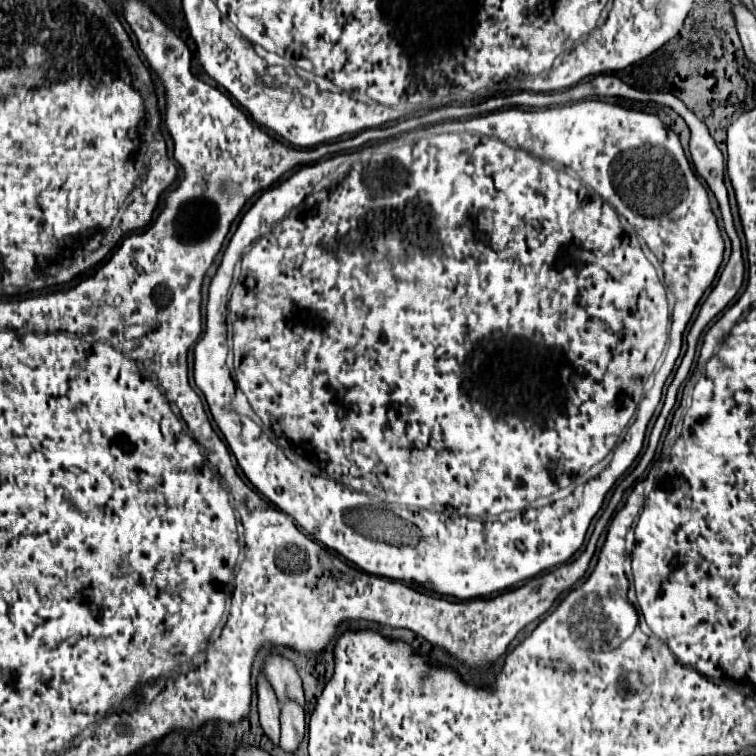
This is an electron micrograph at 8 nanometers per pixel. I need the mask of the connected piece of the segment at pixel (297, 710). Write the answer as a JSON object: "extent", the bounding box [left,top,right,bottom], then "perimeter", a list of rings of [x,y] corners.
{"extent":[280,699,306,751],"perimeter":[[[286,699],[280,705],[280,747],[286,751],[296,751],[300,741],[304,739],[306,723],[304,709],[292,699]]]}

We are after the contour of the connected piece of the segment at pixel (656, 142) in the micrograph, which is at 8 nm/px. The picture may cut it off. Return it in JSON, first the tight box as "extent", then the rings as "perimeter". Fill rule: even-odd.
{"extent":[194,97,731,601],"perimeter":[[[593,97],[593,98],[588,98],[588,99],[584,99],[584,100],[581,100],[581,101],[574,101],[574,102],[570,102],[570,103],[566,103],[566,104],[564,104],[564,105],[550,105],[550,107],[526,107],[526,108],[527,108],[527,110],[526,110],[526,111],[524,111],[524,109],[520,109],[520,108],[519,108],[519,107],[504,107],[504,109],[496,109],[496,111],[490,111],[490,113],[482,113],[482,117],[472,117],[472,118],[469,118],[469,119],[465,119],[465,120],[455,120],[455,121],[445,121],[445,122],[442,122],[442,123],[438,123],[438,124],[436,124],[436,125],[432,125],[432,126],[429,126],[429,127],[426,127],[426,128],[418,128],[418,129],[416,129],[416,130],[413,130],[413,131],[410,131],[410,132],[407,132],[407,133],[405,133],[405,134],[404,134],[404,135],[402,135],[402,136],[401,136],[401,137],[398,137],[398,138],[391,138],[391,139],[388,139],[388,140],[384,140],[384,141],[381,141],[381,142],[378,142],[378,143],[375,143],[375,144],[372,144],[372,145],[365,145],[365,146],[364,146],[364,147],[362,147],[362,148],[360,148],[360,149],[357,149],[357,150],[356,150],[356,151],[352,151],[352,152],[348,152],[348,153],[340,153],[340,154],[337,154],[337,155],[335,155],[335,156],[332,156],[332,157],[330,157],[330,158],[328,158],[328,159],[326,159],[326,161],[320,161],[320,163],[316,163],[316,165],[308,165],[308,167],[302,167],[302,169],[300,169],[300,171],[298,171],[298,173],[294,173],[294,175],[292,175],[292,177],[290,177],[290,179],[286,179],[286,181],[284,181],[284,183],[280,183],[280,185],[276,185],[276,187],[272,187],[272,189],[268,189],[268,191],[264,191],[264,193],[262,193],[262,195],[260,195],[260,199],[258,199],[258,201],[256,201],[256,203],[254,203],[254,205],[252,205],[252,207],[250,207],[250,209],[248,209],[248,211],[246,211],[246,215],[244,215],[244,217],[242,217],[242,221],[240,221],[240,225],[238,225],[238,229],[236,229],[236,233],[234,233],[234,237],[232,237],[232,239],[230,239],[230,245],[228,245],[228,247],[226,247],[226,251],[224,251],[224,255],[223,255],[223,257],[222,257],[222,263],[220,263],[220,267],[218,267],[218,273],[216,273],[216,275],[214,275],[214,279],[212,279],[212,281],[211,281],[211,283],[210,283],[210,289],[208,289],[208,303],[206,303],[206,331],[204,331],[204,335],[202,335],[202,337],[200,337],[200,341],[198,341],[198,343],[196,343],[196,347],[194,347],[194,381],[196,381],[196,385],[198,385],[198,387],[200,387],[200,391],[202,391],[202,393],[204,393],[204,397],[206,397],[206,401],[208,401],[208,407],[210,407],[210,413],[212,413],[212,417],[214,417],[214,421],[216,421],[216,425],[218,425],[218,429],[220,429],[220,431],[222,431],[222,435],[224,435],[224,439],[226,439],[226,443],[228,443],[228,447],[230,447],[230,451],[232,451],[232,453],[234,453],[234,457],[236,457],[236,461],[238,461],[238,465],[240,465],[240,469],[242,469],[242,471],[244,471],[244,475],[246,475],[246,477],[248,477],[248,481],[250,481],[250,483],[252,483],[252,485],[254,485],[254,487],[256,487],[256,489],[258,489],[258,492],[259,492],[259,493],[262,493],[262,495],[264,495],[264,496],[265,496],[265,497],[266,497],[266,498],[267,498],[267,499],[268,499],[268,500],[269,500],[269,501],[271,501],[271,502],[273,502],[273,504],[274,504],[274,505],[276,505],[276,507],[278,507],[278,509],[280,509],[280,511],[284,511],[284,513],[288,513],[288,515],[290,515],[290,517],[294,517],[294,519],[296,519],[296,523],[298,523],[298,525],[300,525],[300,527],[302,527],[302,529],[304,529],[304,531],[306,531],[306,533],[310,533],[310,535],[312,535],[312,537],[314,537],[314,539],[316,539],[316,541],[320,541],[320,543],[324,543],[324,545],[326,545],[326,547],[330,547],[330,549],[334,549],[334,551],[338,551],[338,553],[340,553],[340,555],[344,555],[344,557],[346,557],[346,559],[348,559],[348,561],[352,561],[352,563],[354,563],[354,565],[358,565],[358,567],[360,567],[360,569],[362,569],[362,571],[366,571],[366,573],[372,573],[372,575],[378,575],[378,577],[388,577],[388,579],[396,579],[396,581],[404,581],[404,583],[418,583],[418,585],[422,585],[422,587],[426,587],[426,589],[430,589],[430,591],[434,591],[434,593],[440,593],[440,595],[448,595],[448,597],[454,597],[454,599],[460,599],[460,601],[464,601],[464,599],[472,599],[472,597],[484,597],[484,595],[492,595],[492,593],[498,593],[498,591],[504,591],[504,589],[508,589],[508,587],[512,587],[512,585],[518,585],[518,583],[522,583],[522,581],[528,581],[528,579],[532,579],[532,577],[536,577],[536,575],[538,575],[538,573],[542,573],[542,571],[548,571],[548,569],[552,569],[552,567],[556,567],[556,565],[562,565],[562,563],[566,563],[566,561],[568,561],[568,559],[570,559],[570,557],[572,557],[572,558],[571,558],[571,559],[570,559],[570,560],[569,560],[569,561],[570,561],[570,562],[572,562],[572,561],[574,561],[574,559],[576,559],[576,557],[578,557],[578,555],[580,555],[580,553],[582,553],[582,551],[583,551],[583,550],[584,550],[584,549],[585,549],[585,547],[586,547],[586,544],[587,544],[587,542],[588,542],[588,541],[589,541],[589,539],[590,539],[590,537],[591,537],[591,535],[592,535],[592,533],[593,533],[593,530],[594,530],[594,528],[595,528],[595,524],[596,524],[596,522],[597,522],[597,521],[598,521],[598,519],[599,519],[599,518],[600,518],[600,517],[601,517],[601,515],[602,515],[602,514],[603,514],[603,512],[604,512],[604,510],[605,510],[605,509],[606,509],[606,507],[607,507],[607,505],[608,505],[608,503],[609,503],[609,501],[610,501],[610,499],[611,499],[611,497],[612,497],[612,495],[613,495],[613,492],[614,492],[614,489],[615,489],[615,487],[613,487],[613,488],[612,488],[612,489],[611,489],[611,490],[610,490],[610,487],[612,487],[612,485],[614,485],[614,483],[616,483],[616,479],[618,479],[618,477],[620,477],[620,475],[622,475],[622,473],[624,473],[624,471],[626,471],[626,469],[628,469],[628,467],[630,467],[630,465],[632,465],[632,463],[633,463],[633,465],[632,465],[632,466],[631,466],[631,467],[630,467],[630,468],[629,468],[629,469],[628,469],[628,470],[627,470],[627,472],[626,472],[626,474],[625,474],[625,475],[627,475],[627,474],[628,474],[628,473],[630,473],[630,472],[631,472],[631,471],[632,471],[632,470],[633,470],[633,469],[634,469],[634,467],[635,467],[635,466],[636,466],[636,465],[637,465],[637,463],[638,463],[638,462],[639,462],[639,460],[640,460],[640,458],[641,458],[641,455],[642,455],[642,454],[640,454],[640,455],[639,455],[639,456],[638,456],[638,453],[640,453],[640,449],[642,449],[642,443],[644,443],[644,445],[643,445],[643,451],[644,451],[644,450],[645,450],[645,449],[646,449],[646,447],[647,447],[647,444],[648,444],[648,441],[649,441],[649,436],[650,436],[650,433],[651,433],[651,431],[652,431],[652,428],[653,428],[653,426],[654,426],[654,423],[655,423],[655,421],[656,421],[656,419],[657,419],[657,417],[658,417],[658,415],[659,415],[659,414],[660,414],[660,411],[661,411],[661,409],[662,409],[662,407],[663,407],[663,403],[664,403],[664,399],[665,399],[665,396],[666,396],[666,392],[667,392],[667,389],[668,389],[668,387],[669,387],[669,385],[670,385],[670,384],[671,384],[671,382],[672,382],[672,381],[673,381],[673,378],[674,378],[674,375],[675,375],[675,373],[676,373],[676,370],[677,370],[677,369],[678,369],[678,367],[679,367],[679,365],[680,365],[680,363],[681,363],[681,360],[682,360],[682,358],[683,358],[683,356],[684,356],[684,355],[685,355],[685,353],[686,353],[686,351],[687,351],[687,341],[686,341],[686,336],[687,336],[687,334],[688,334],[688,332],[689,332],[689,330],[690,330],[690,328],[691,328],[691,326],[692,326],[692,323],[694,323],[694,321],[695,321],[695,319],[696,319],[696,317],[697,317],[697,316],[698,316],[698,313],[699,313],[699,310],[700,310],[700,307],[701,307],[701,305],[702,305],[702,303],[703,303],[703,301],[705,301],[705,300],[706,300],[706,298],[707,298],[707,297],[708,297],[708,295],[709,295],[709,293],[710,293],[710,291],[711,291],[711,290],[712,290],[712,289],[713,289],[713,287],[714,287],[714,286],[715,286],[715,285],[716,285],[716,283],[717,283],[717,282],[718,282],[718,279],[719,279],[719,277],[720,277],[720,275],[721,275],[721,273],[722,273],[722,271],[723,271],[723,270],[724,270],[724,267],[725,267],[725,265],[726,265],[726,263],[727,263],[727,262],[728,262],[728,259],[729,259],[729,257],[730,257],[730,255],[731,255],[731,241],[730,241],[730,239],[729,239],[729,238],[728,238],[728,236],[727,236],[727,234],[726,234],[726,232],[725,232],[725,230],[724,230],[724,227],[723,227],[723,221],[722,221],[722,217],[721,217],[721,213],[720,213],[720,210],[719,210],[719,206],[718,206],[718,203],[717,203],[717,201],[716,201],[716,198],[715,198],[715,197],[714,197],[714,195],[713,195],[713,193],[712,193],[712,192],[711,192],[711,191],[706,191],[706,189],[708,189],[708,187],[707,187],[707,185],[706,185],[706,183],[705,183],[705,182],[704,182],[704,181],[703,181],[703,179],[702,179],[702,178],[699,178],[699,179],[700,179],[700,181],[701,181],[701,183],[700,183],[700,181],[698,181],[698,179],[696,179],[696,175],[694,175],[694,171],[692,171],[692,169],[690,169],[690,163],[688,163],[688,159],[686,159],[686,155],[684,155],[684,149],[682,149],[682,145],[680,145],[680,139],[678,139],[678,135],[676,135],[676,133],[670,133],[670,137],[668,137],[668,127],[666,127],[666,125],[664,125],[664,123],[662,123],[662,121],[660,121],[660,119],[658,119],[658,117],[656,117],[656,115],[648,115],[648,113],[642,113],[642,111],[636,111],[636,110],[630,110],[630,109],[624,109],[624,107],[620,107],[620,105],[615,105],[615,104],[612,104],[612,103],[608,103],[608,102],[605,102],[605,101],[603,101],[603,100],[600,100],[600,99],[598,99],[598,100],[596,100],[596,99],[594,99],[594,97]],[[230,353],[232,353],[232,354],[233,354],[233,357],[234,357],[234,362],[233,362],[233,369],[230,369],[230,368],[229,368],[229,370],[230,370],[230,371],[231,371],[231,375],[230,375],[230,371],[228,371],[228,367],[226,367],[226,365],[227,365],[227,359],[226,359],[226,355],[229,355],[229,354],[230,354]],[[306,449],[312,449],[312,451],[314,451],[314,455],[316,455],[316,457],[314,457],[314,463],[313,463],[313,461],[312,461],[312,460],[311,460],[311,459],[309,459],[309,458],[308,458],[308,457],[305,457],[305,456],[304,456],[304,455],[300,455],[300,454],[298,454],[298,453],[295,453],[295,451],[306,451]]]}

